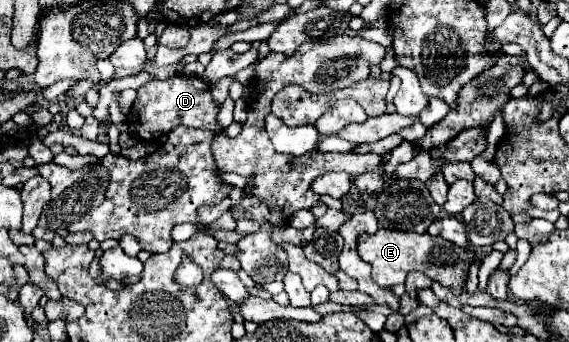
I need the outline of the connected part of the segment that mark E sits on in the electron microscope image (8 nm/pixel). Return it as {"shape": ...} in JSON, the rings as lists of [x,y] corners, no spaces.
{"shape":[[[380,228],[376,234],[360,234],[358,238],[358,256],[372,266],[372,280],[378,286],[396,286],[404,284],[406,274],[418,270],[428,278],[440,282],[442,286],[450,288],[454,294],[460,294],[466,282],[466,270],[476,260],[474,250],[462,250],[456,244],[440,236],[430,236],[428,232],[398,232]]]}

